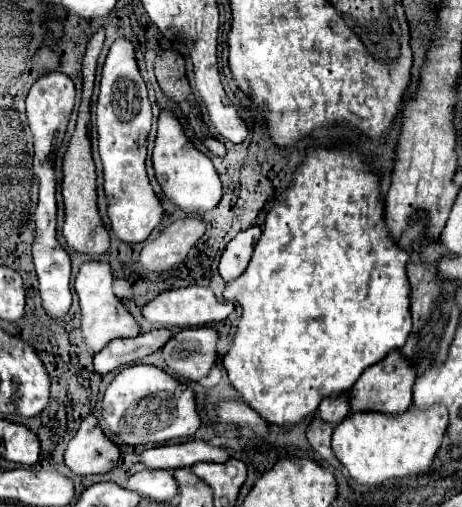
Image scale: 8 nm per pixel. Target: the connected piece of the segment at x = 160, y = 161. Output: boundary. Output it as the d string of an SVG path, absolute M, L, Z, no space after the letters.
M162 110L158 116L158 134L154 142L152 162L164 194L172 198L178 208L200 214L212 210L220 202L222 184L216 168L212 166L212 160L206 154L202 154L198 148L194 148L194 144L188 140L188 136L182 130L182 124L170 110Z

